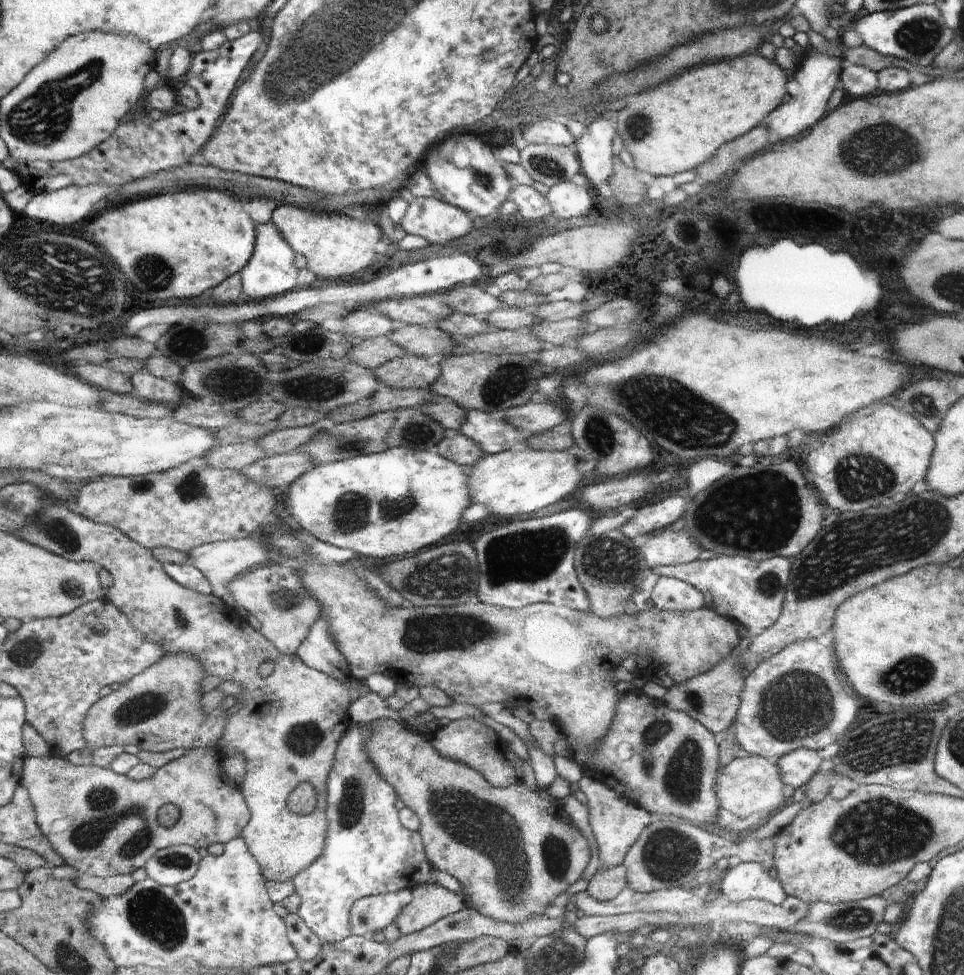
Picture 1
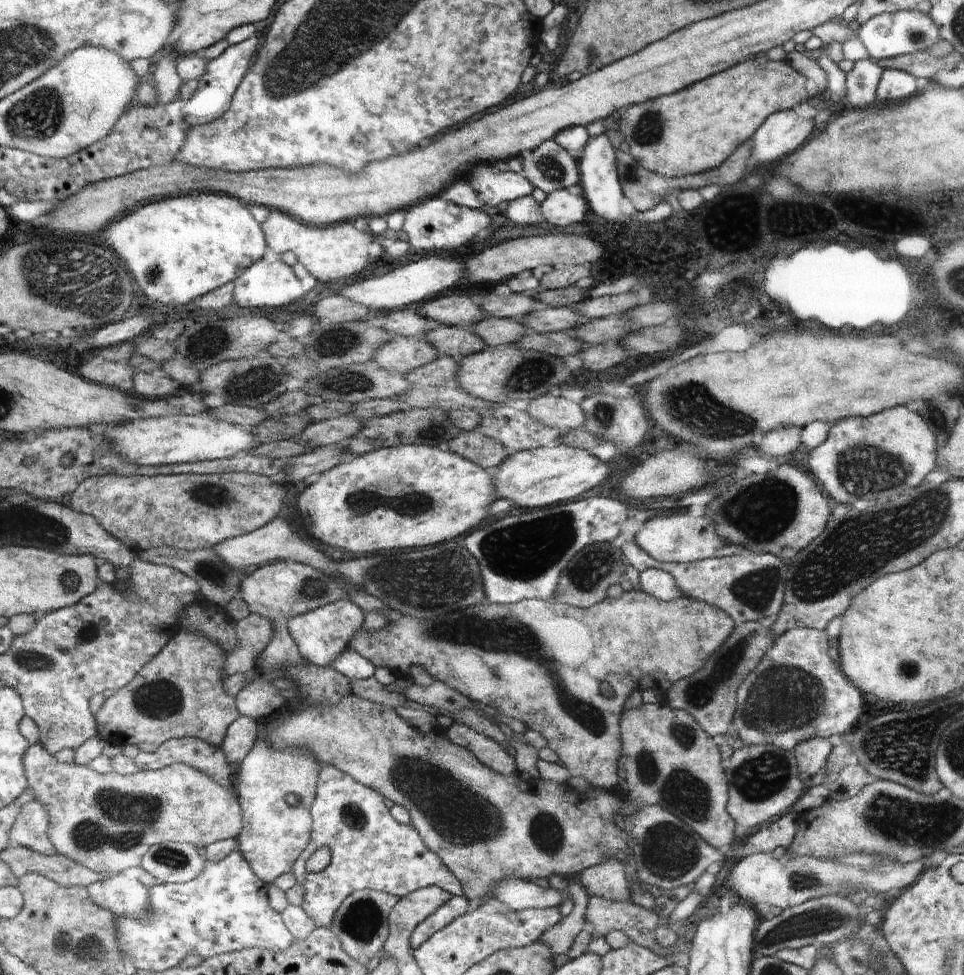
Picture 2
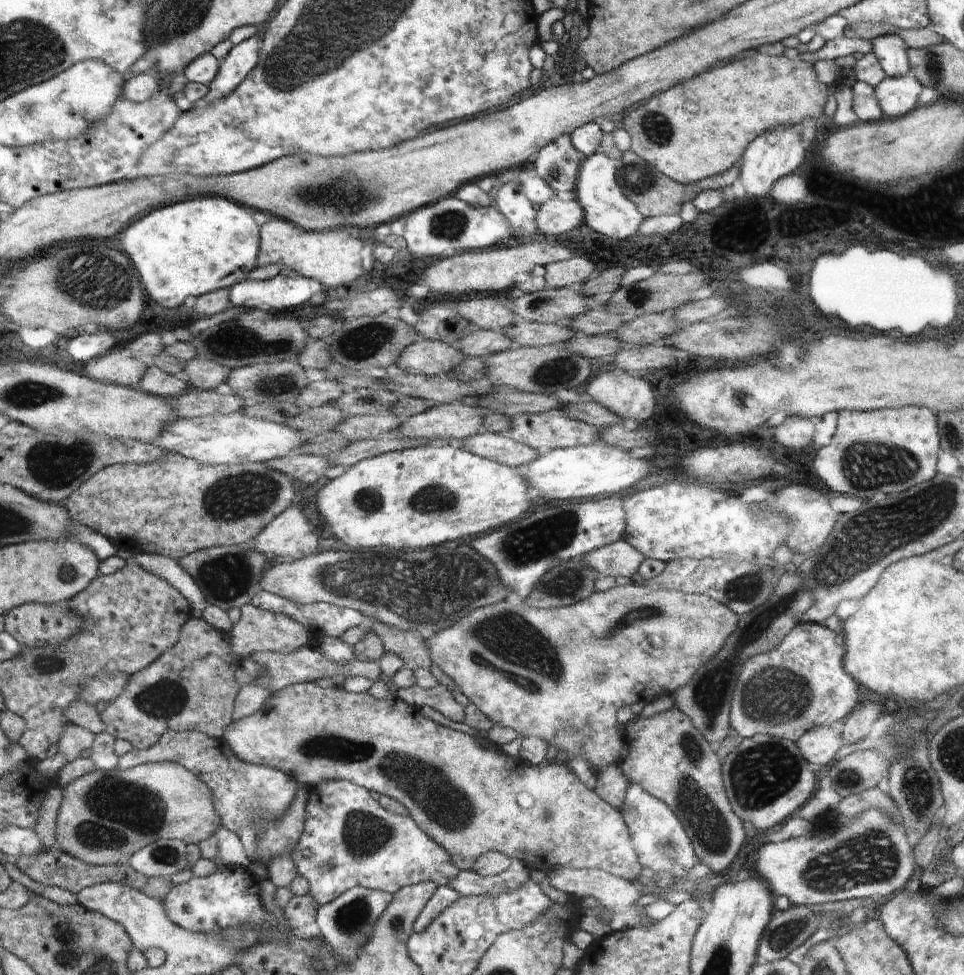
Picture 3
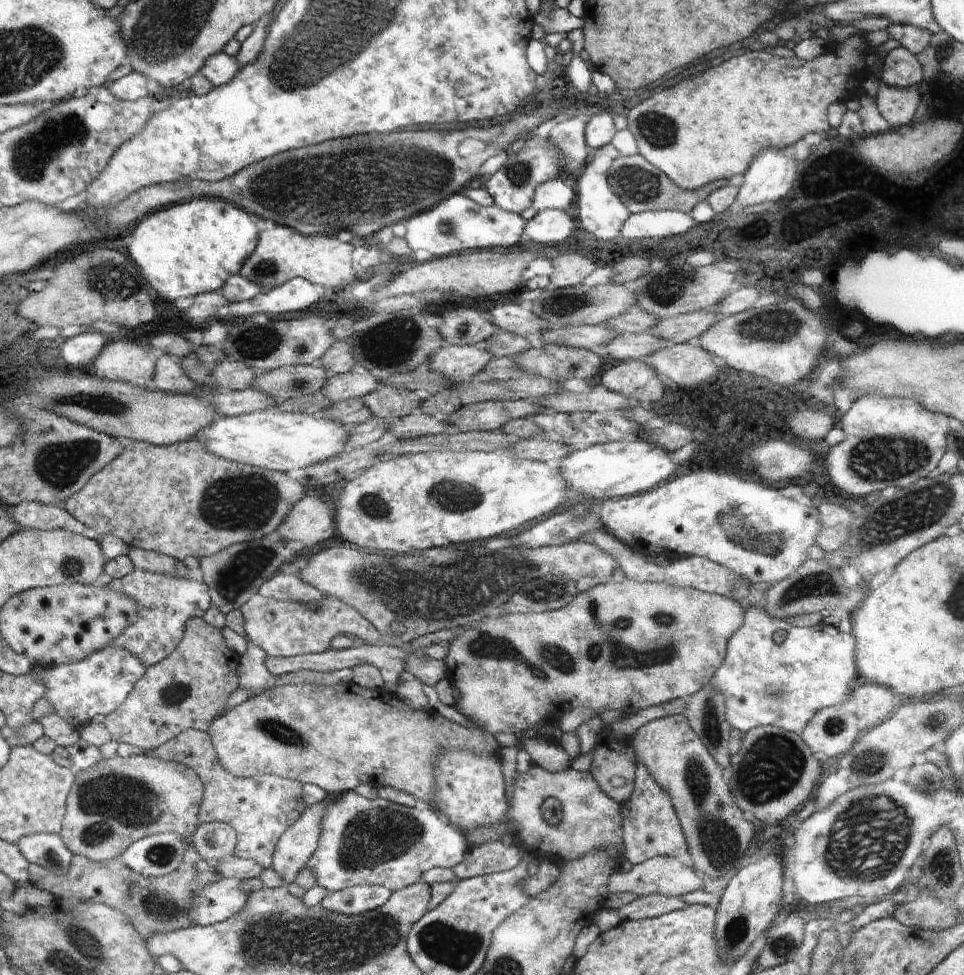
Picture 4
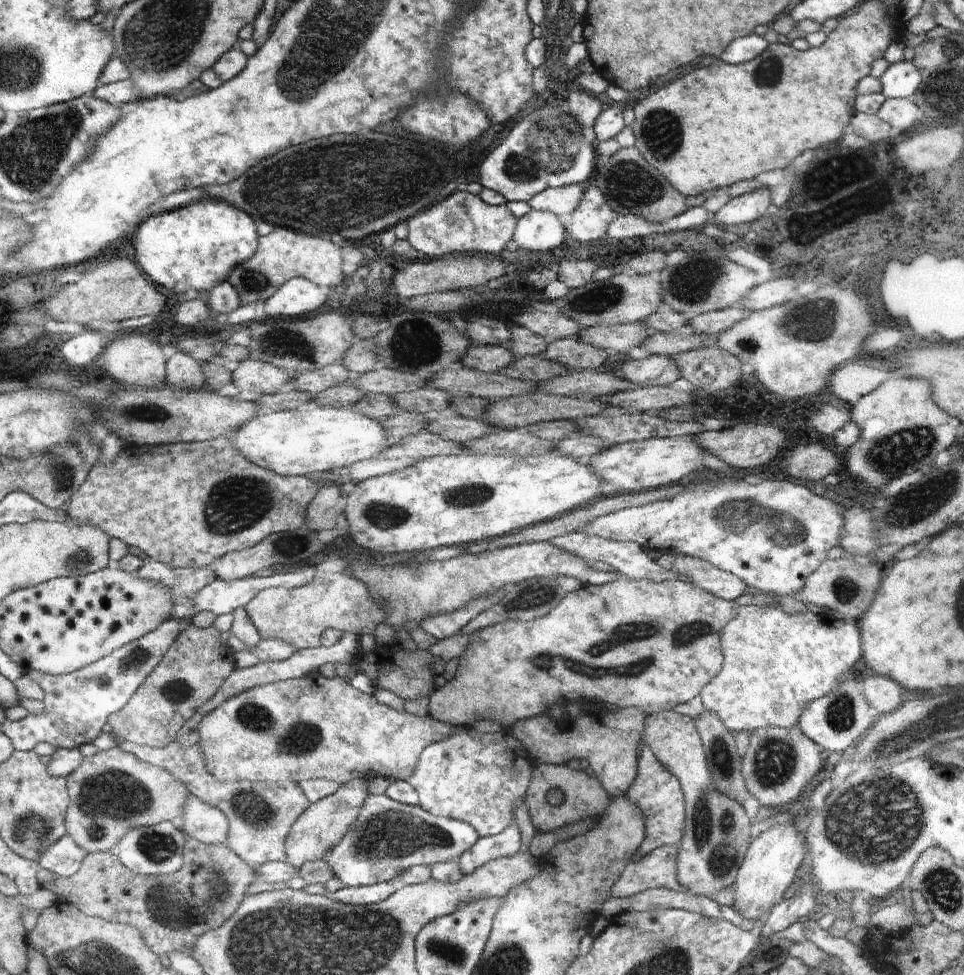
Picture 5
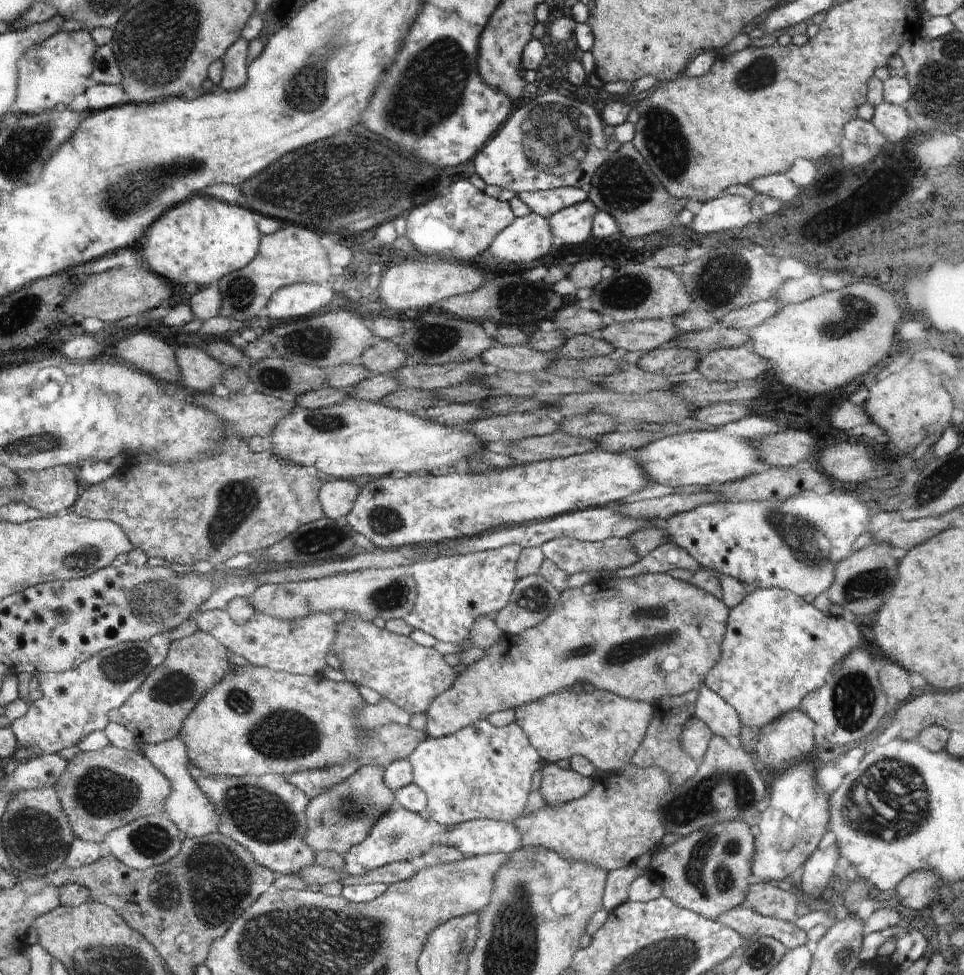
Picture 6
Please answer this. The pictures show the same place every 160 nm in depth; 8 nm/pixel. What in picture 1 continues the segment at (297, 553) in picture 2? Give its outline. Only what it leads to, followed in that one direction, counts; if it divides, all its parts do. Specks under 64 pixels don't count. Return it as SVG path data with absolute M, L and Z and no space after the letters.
M259 533L254 536L248 536L245 539L206 543L205 545L197 546L188 552L187 555L192 566L197 566L198 570L201 570L202 574L205 574L206 578L212 583L213 593L217 594L218 598L222 598L224 602L227 602L231 608L234 608L236 606L235 600L228 592L226 584L245 573L251 566L256 566L256 564L266 561L269 551L270 546L266 546L266 538Z

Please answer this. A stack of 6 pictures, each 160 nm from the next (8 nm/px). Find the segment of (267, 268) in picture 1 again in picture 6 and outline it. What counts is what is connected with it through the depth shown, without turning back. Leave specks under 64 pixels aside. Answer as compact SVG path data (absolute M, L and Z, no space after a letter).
M302 283L286 286L286 290L278 290L274 294L274 300L266 306L268 317L274 320L295 320L295 318L304 318L326 304L334 292L326 286L316 286L312 283Z

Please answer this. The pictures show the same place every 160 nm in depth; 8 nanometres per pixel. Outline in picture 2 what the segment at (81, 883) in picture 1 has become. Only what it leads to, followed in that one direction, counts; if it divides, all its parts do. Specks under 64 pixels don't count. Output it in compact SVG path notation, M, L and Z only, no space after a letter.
M124 873L106 876L101 881L88 885L87 891L98 906L106 907L114 916L141 917L144 913L148 913L148 886Z

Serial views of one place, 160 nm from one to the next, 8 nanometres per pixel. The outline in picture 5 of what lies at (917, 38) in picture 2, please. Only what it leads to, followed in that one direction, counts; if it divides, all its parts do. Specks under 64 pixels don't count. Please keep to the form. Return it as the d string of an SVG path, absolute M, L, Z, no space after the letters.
M900 60L890 64L879 80L882 86L881 94L884 94L885 99L910 99L914 97L920 86L921 76L912 61Z

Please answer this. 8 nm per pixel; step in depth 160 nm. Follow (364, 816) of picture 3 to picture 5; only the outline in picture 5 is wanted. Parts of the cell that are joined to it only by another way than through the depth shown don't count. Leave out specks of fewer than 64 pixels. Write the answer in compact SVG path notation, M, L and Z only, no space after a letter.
M384 795L368 796L361 816L336 848L323 858L344 887L397 880L410 866L449 862L472 848L480 838L468 822L436 817L419 806L400 804Z

